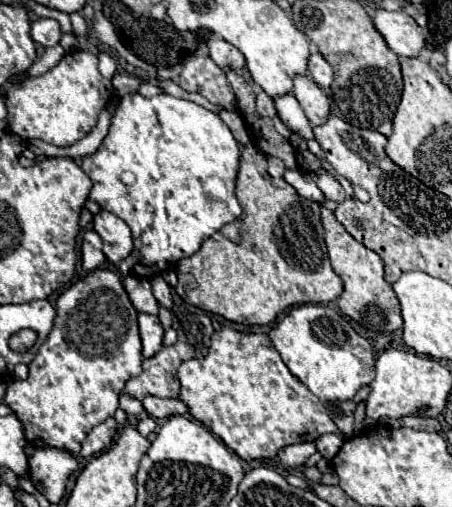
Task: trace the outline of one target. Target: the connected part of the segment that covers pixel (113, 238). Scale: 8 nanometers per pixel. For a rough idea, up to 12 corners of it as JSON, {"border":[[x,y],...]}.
{"border":[[107,210],[93,216],[109,262],[133,250],[129,226]]}

